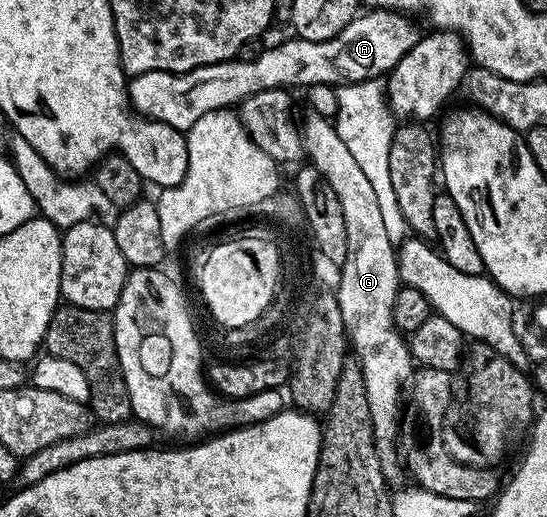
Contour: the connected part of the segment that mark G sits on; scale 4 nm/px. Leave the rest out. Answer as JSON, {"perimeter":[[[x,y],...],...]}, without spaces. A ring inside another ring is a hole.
{"perimeter":[[[309,114],[303,120],[304,155],[309,156],[308,163],[319,170],[319,174],[335,190],[335,198],[339,198],[339,206],[343,206],[343,222],[347,226],[347,258],[340,265],[341,281],[335,287],[339,310],[342,311],[343,326],[348,336],[348,347],[363,370],[363,382],[367,392],[367,406],[371,412],[373,433],[377,439],[377,453],[381,455],[381,466],[386,477],[393,478],[399,468],[399,456],[393,453],[393,439],[397,436],[397,415],[401,412],[401,384],[410,383],[415,372],[415,361],[409,352],[406,337],[393,325],[395,310],[395,294],[402,287],[395,242],[387,234],[387,226],[383,226],[383,213],[379,210],[379,201],[375,198],[375,189],[363,175],[359,162],[355,162],[351,150],[347,150],[347,142],[339,138],[332,119]]]}

